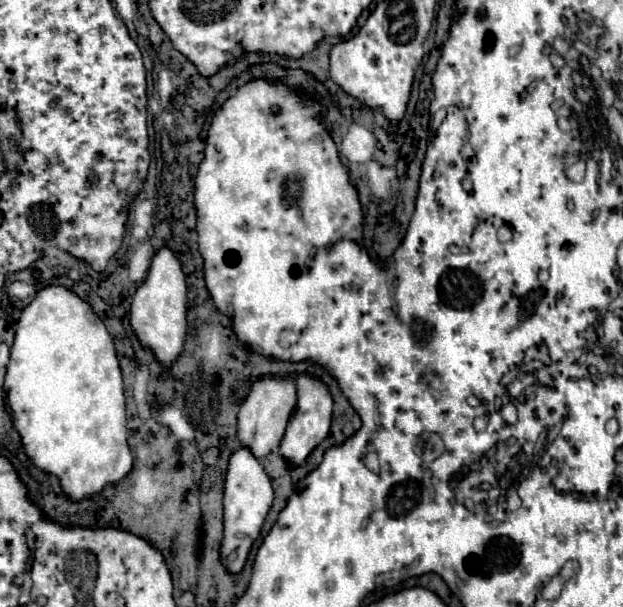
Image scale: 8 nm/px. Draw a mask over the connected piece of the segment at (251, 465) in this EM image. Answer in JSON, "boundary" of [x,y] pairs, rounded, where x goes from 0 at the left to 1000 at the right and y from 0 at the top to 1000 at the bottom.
{"boundary":[[[382,738],[366,764],[366,781],[363,781],[363,804],[360,804],[360,886],[353,900],[353,923],[356,932],[369,946],[388,942],[404,896],[414,890],[427,847],[437,837],[440,827],[440,811],[433,787],[421,774],[417,758],[404,751],[398,738]]]}

